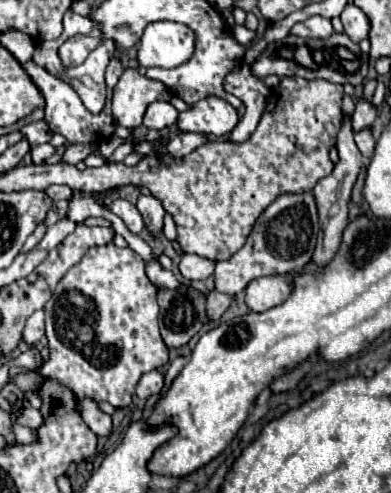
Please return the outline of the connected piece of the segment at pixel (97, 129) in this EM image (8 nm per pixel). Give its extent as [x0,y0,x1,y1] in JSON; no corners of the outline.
[22,58,124,144]

